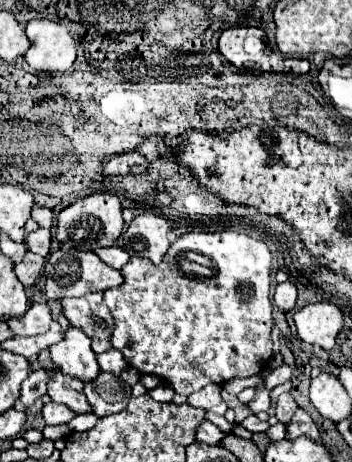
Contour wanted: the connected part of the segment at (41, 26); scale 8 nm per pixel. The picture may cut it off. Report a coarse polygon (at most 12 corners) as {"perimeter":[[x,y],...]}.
{"perimeter":[[53,20],[27,22],[27,64],[67,72],[77,48]]}

